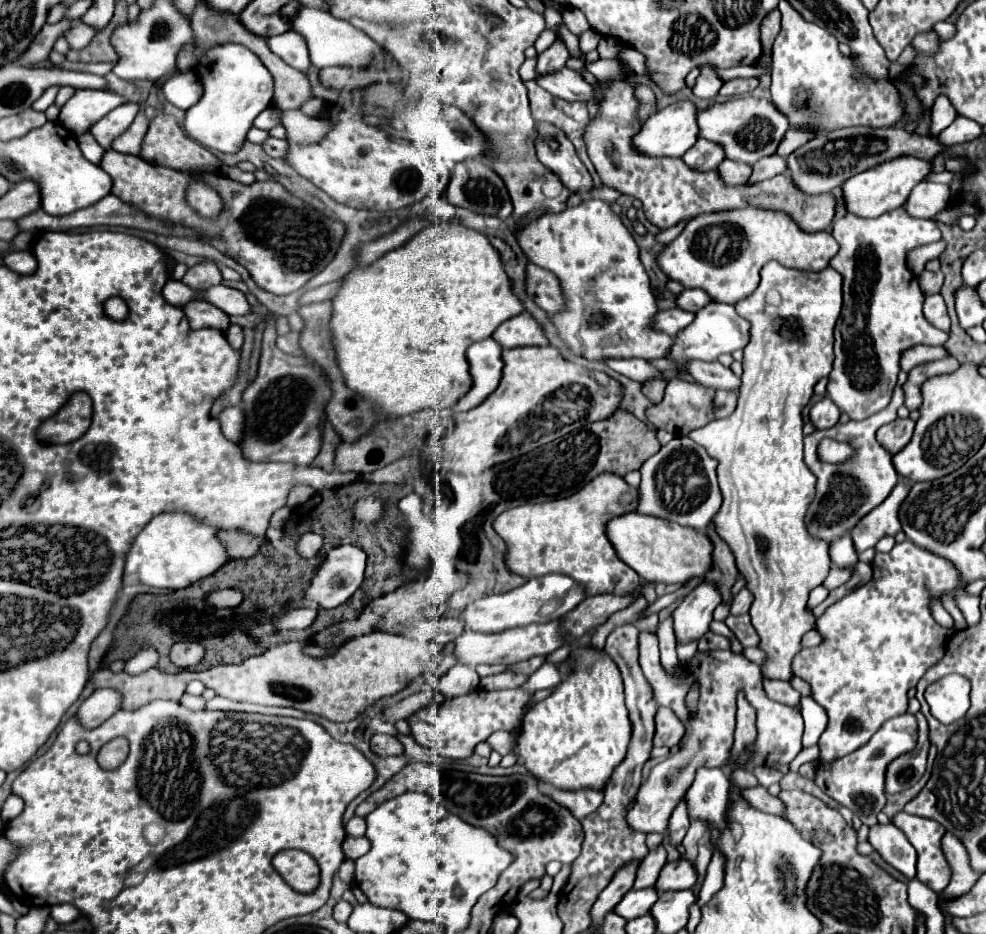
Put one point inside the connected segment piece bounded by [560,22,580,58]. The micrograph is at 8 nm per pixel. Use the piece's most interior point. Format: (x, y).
(571, 40)

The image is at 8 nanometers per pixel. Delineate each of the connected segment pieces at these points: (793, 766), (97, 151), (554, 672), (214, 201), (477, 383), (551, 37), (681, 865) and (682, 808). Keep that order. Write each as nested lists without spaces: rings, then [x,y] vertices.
[[[817,745],[804,748],[798,756],[789,764],[790,771],[798,772],[799,767],[807,762],[819,759],[819,748]]]
[[[88,132],[78,138],[78,144],[80,144],[80,150],[82,150],[82,154],[86,156],[86,160],[90,160],[90,162],[96,164],[96,166],[102,162],[102,156],[104,156],[106,150],[104,150]]]
[[[546,662],[544,666],[540,666],[530,676],[530,680],[522,688],[528,690],[528,692],[536,692],[536,690],[542,690],[542,688],[554,688],[558,682],[560,682],[560,672],[558,672],[556,664],[554,662]]]
[[[198,180],[190,184],[186,200],[202,216],[216,216],[216,212],[222,210],[220,196],[214,190],[210,190],[210,186],[206,186],[206,184],[198,182]]]
[[[494,338],[472,344],[466,356],[470,360],[470,372],[474,372],[474,388],[462,396],[462,400],[454,406],[454,412],[464,412],[480,406],[498,388],[502,378],[502,346]]]
[[[546,29],[544,30],[538,39],[535,42],[535,49],[537,51],[537,54],[542,53],[544,50],[548,49],[553,42],[555,41],[556,37],[552,30]]]
[[[678,858],[674,862],[664,864],[664,868],[660,870],[660,878],[656,882],[656,888],[660,892],[678,890],[678,888],[690,888],[690,886],[696,884],[696,880],[698,880],[696,866],[686,858]]]
[[[682,798],[682,800],[678,802],[678,806],[674,808],[674,812],[672,812],[670,826],[668,826],[668,830],[670,830],[670,840],[674,840],[674,846],[678,846],[678,844],[682,842],[688,826],[690,826],[688,806],[686,806],[686,798]]]

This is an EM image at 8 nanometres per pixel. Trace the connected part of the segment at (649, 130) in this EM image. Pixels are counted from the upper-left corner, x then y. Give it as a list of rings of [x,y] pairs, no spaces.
[[[678,100],[658,112],[654,112],[642,126],[642,130],[634,136],[634,148],[646,156],[670,156],[680,158],[688,148],[698,140],[698,124],[696,124],[696,106],[690,100]]]

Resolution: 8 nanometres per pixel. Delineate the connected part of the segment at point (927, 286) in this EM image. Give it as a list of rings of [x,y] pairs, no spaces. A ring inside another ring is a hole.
[[[922,272],[920,274],[920,288],[924,294],[938,294],[944,284],[942,272]]]

